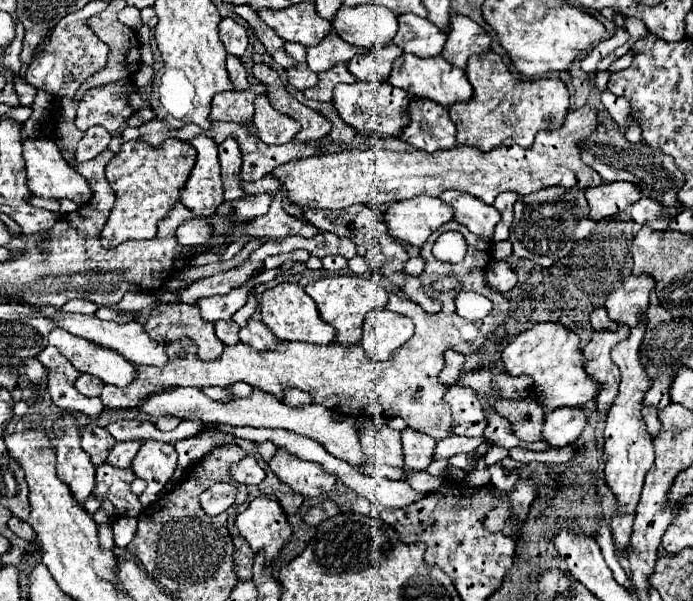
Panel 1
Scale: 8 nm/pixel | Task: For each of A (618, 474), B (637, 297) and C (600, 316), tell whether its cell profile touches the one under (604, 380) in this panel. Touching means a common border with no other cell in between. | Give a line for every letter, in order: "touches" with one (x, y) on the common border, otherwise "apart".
A: touches (618, 369)
B: touches (624, 324)
C: touches (607, 330)

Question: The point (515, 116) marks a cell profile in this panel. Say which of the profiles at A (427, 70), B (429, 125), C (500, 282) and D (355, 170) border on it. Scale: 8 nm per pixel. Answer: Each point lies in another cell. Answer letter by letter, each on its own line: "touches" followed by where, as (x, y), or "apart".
A: touches (472, 89)
B: touches (454, 125)
C: apart
D: touches (514, 140)

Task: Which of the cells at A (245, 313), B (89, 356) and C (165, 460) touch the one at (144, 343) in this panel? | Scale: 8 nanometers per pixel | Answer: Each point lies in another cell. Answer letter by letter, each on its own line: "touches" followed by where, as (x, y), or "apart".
A: apart
B: touches (96, 343)
C: apart

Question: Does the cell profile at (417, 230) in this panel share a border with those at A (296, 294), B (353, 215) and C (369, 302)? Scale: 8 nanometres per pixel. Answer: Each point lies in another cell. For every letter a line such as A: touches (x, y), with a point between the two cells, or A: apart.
A: apart
B: touches (386, 226)
C: apart

